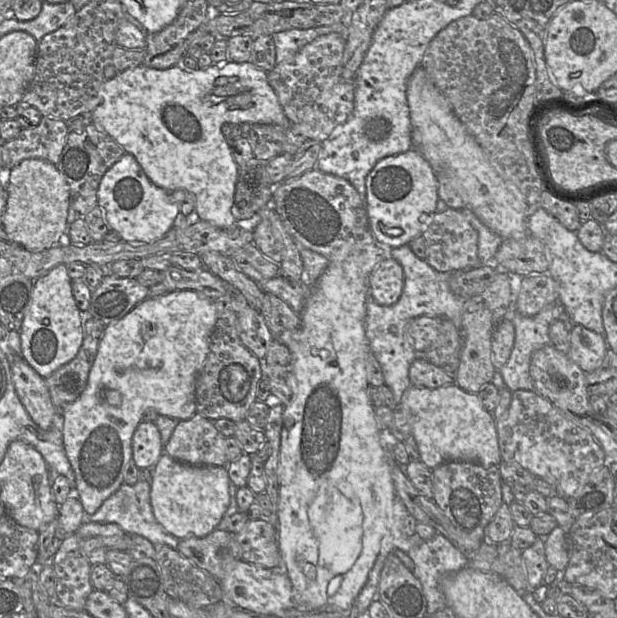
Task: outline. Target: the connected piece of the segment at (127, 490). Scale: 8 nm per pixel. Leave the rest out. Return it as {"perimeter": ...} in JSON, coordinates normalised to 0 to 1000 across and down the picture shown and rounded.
{"perimeter":[[[225,777],[217,785],[199,782],[175,804],[151,833],[139,833],[139,845],[186,846],[206,864],[225,866],[250,882],[271,882],[285,888],[292,872],[274,864],[251,840],[243,814],[245,785],[241,777]]]}

